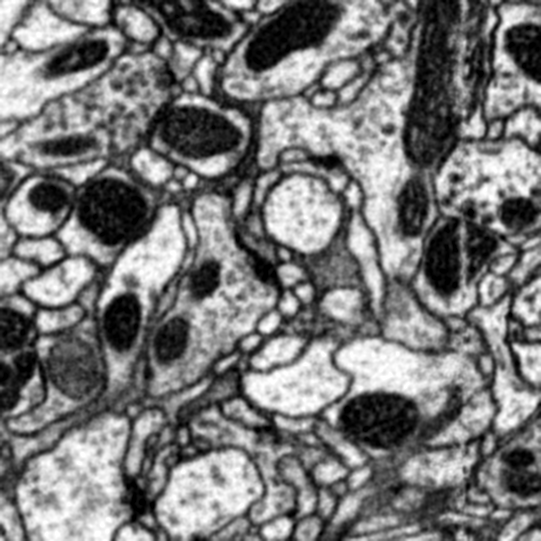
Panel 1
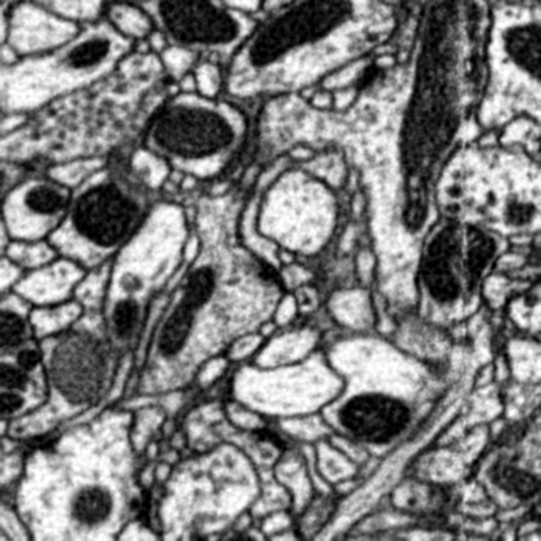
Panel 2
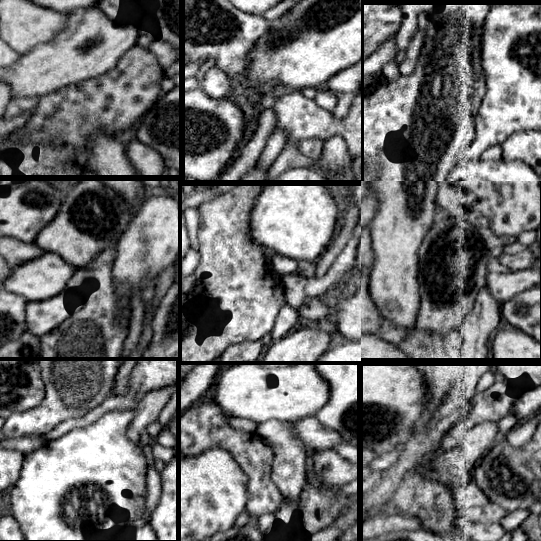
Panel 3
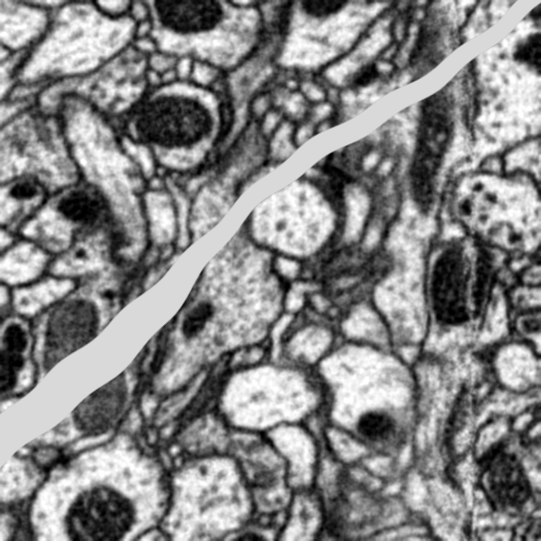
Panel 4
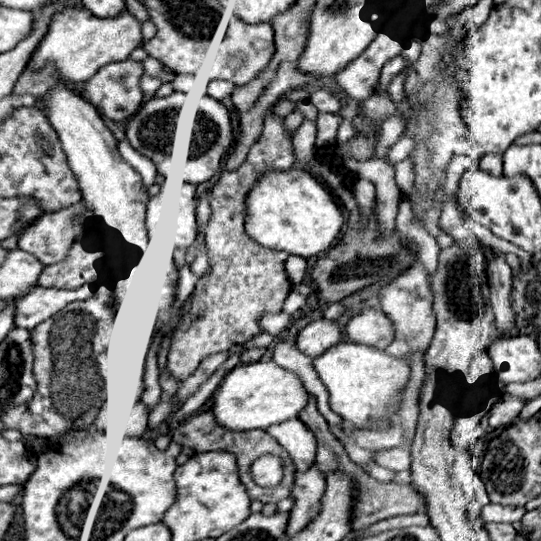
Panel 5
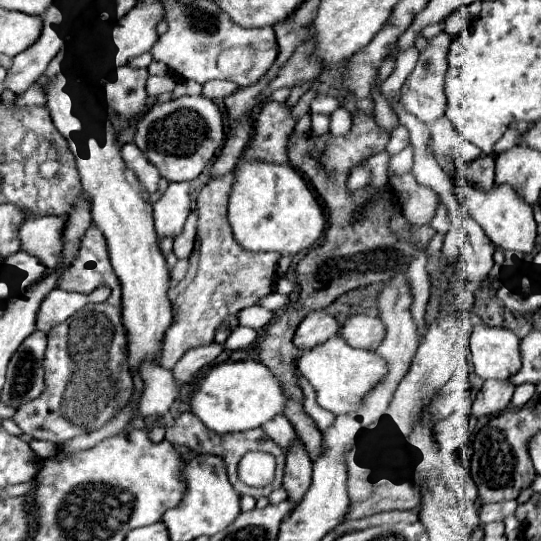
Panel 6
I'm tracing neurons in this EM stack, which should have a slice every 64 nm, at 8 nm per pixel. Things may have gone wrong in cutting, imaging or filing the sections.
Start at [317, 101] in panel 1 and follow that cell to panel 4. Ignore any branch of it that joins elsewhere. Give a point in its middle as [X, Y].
[313, 91]

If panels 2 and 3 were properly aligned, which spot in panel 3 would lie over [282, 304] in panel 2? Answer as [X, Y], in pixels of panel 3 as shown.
[283, 309]

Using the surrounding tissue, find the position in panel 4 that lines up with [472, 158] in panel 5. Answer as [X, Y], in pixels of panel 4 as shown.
[472, 165]

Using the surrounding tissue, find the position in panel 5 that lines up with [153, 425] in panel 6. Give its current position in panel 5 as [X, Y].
[162, 427]

